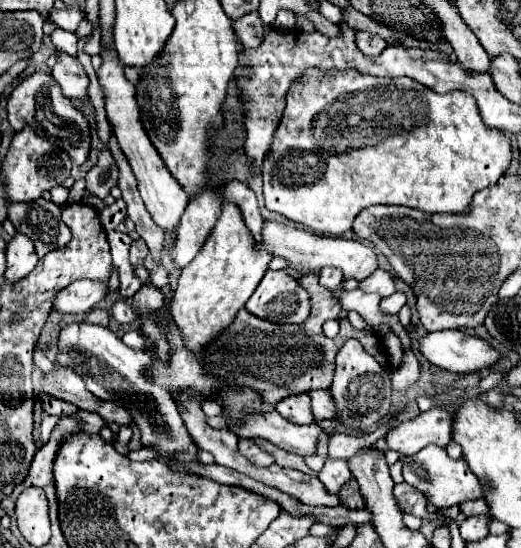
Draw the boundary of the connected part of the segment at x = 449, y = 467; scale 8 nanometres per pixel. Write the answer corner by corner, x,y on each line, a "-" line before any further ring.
437,445
423,447
417,455
417,465
421,465
425,469
425,477
419,475
417,471
413,471
409,465
403,467
403,477
409,485
419,489
427,497
429,503
433,503
439,509
451,507
451,505
461,505
465,501
475,501
475,499
485,497
485,485
469,469
467,461
465,459
451,459
443,447
437,447

